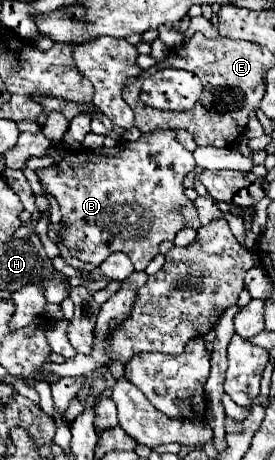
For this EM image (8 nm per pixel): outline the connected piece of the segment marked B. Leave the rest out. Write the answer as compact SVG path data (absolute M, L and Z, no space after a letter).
M157 130L153 134L145 134L135 142L119 142L113 148L99 148L99 150L77 150L65 152L59 146L51 146L47 156L61 156L53 166L39 168L37 176L43 188L55 196L59 210L63 214L61 222L61 238L63 246L71 252L73 258L99 266L109 254L125 252L137 270L145 270L151 258L159 252L159 244L165 240L173 240L175 234L187 226L199 228L199 218L193 202L183 194L181 180L195 170L193 154L187 152L177 140L171 130Z

